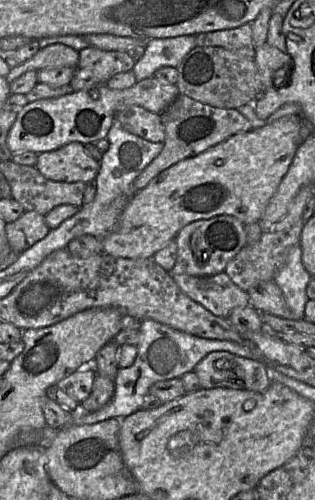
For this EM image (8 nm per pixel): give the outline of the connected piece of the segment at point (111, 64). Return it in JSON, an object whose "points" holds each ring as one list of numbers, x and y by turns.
{"points":[[92,46,79,51,78,68,92,70,100,84,106,84,115,74,132,71,135,63,127,52,104,51]]}

